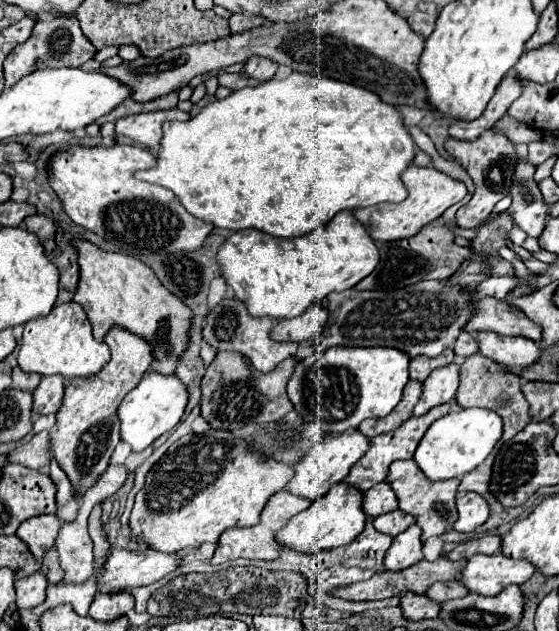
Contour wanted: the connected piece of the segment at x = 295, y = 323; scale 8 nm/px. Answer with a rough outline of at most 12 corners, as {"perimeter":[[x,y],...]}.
{"perimeter":[[324,304],[300,318],[284,318],[272,328],[272,340],[302,342],[324,328]]}

